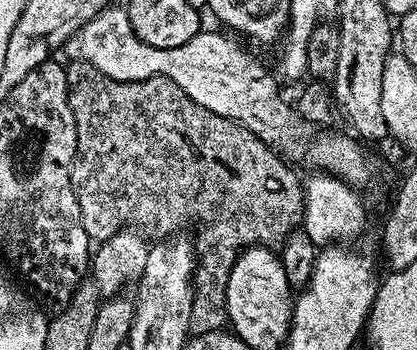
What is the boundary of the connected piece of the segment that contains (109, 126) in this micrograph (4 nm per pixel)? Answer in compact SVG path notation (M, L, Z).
M74 60L66 66L66 87L68 88L68 96L70 97L70 107L74 113L74 123L76 124L76 136L78 137L78 152L74 155L74 164L70 168L70 179L74 185L76 192L76 200L80 204L80 220L84 232L88 232L91 243L101 244L107 242L109 238L115 234L117 230L123 228L141 228L146 222L154 220L154 216L158 212L158 204L154 208L154 198L158 198L164 188L164 172L192 172L188 174L188 184L192 182L204 182L202 184L202 198L206 202L206 206L202 206L204 210L203 224L210 230L210 222L214 222L214 218L218 218L218 226L214 226L214 234L206 234L204 236L196 236L196 238L208 238L208 242L196 242L197 249L200 253L196 258L194 267L194 303L192 304L192 312L190 313L190 325L199 334L206 334L210 330L223 329L226 317L226 280L230 275L230 269L234 266L234 260L239 253L248 246L269 246L277 247L283 243L287 236L292 233L302 221L302 187L303 183L298 182L298 178L285 166L287 163L271 147L265 142L260 141L255 134L252 133L247 126L241 126L239 122L234 122L231 118L224 116L216 116L216 112L208 112L208 108L204 108L200 104L196 104L184 92L184 88L180 88L172 80L167 78L149 78L143 82L121 82L120 80L112 80L108 76L104 76L104 72L100 72L96 68L92 68L92 64L81 60Z

